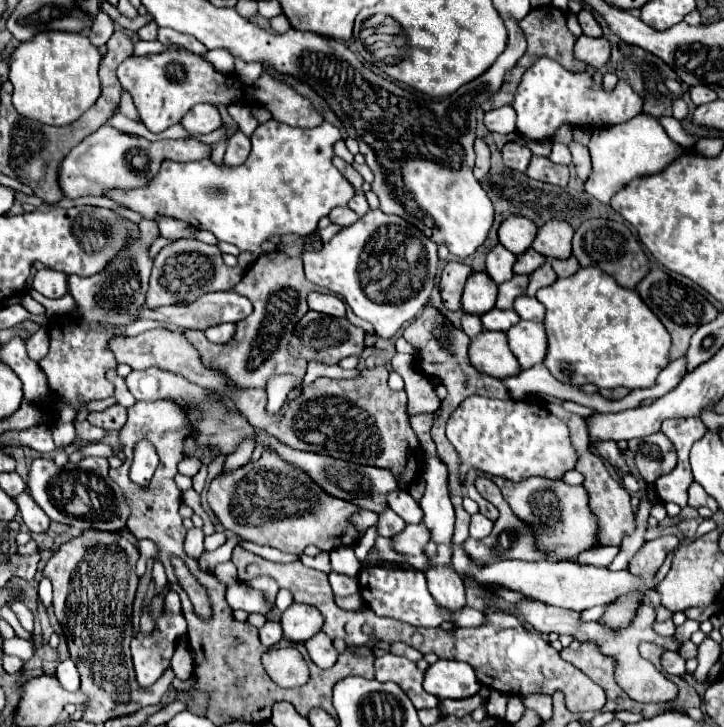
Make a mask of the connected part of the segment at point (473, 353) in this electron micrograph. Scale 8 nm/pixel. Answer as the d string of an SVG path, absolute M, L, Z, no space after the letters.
M483 330L479 336L475 336L469 346L469 360L475 370L497 380L511 378L521 370L517 358L507 346L505 332Z

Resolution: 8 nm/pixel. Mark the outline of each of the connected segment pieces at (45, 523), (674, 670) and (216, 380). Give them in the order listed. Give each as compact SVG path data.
M27 492L19 494L15 500L17 500L17 506L21 510L23 522L31 532L39 534L39 532L47 532L49 530L49 522L51 522L49 516L35 504L35 500Z
M665 650L665 652L661 654L661 666L663 666L663 670L669 672L669 674L675 674L675 676L685 674L685 660L683 660L677 652Z
M155 328L155 330L147 330L147 332L141 332L137 336L131 336L131 338L115 336L115 338L109 340L109 350L115 354L117 362L129 364L133 370L147 370L151 366L159 366L161 370L171 370L171 372L187 378L189 382L193 382L201 388L215 390L219 394L223 394L223 390L227 386L227 380L223 380L223 374L219 374L211 368L205 368L199 360L199 352L179 332Z

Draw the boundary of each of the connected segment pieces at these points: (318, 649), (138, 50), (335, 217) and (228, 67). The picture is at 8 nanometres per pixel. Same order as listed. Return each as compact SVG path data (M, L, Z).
M319 632L313 638L309 638L305 642L305 648L311 656L311 660L319 666L319 668L331 668L337 662L337 650L331 642L331 638L327 638L327 634Z
M137 40L135 42L135 54L133 56L145 56L145 54L151 54L151 52L163 52L167 46L161 44L161 42L145 42L145 40Z
M347 206L333 208L331 214L329 214L329 218L331 218L333 224L341 224L341 226L351 226L351 224L355 224L359 220L359 216L351 208L347 208Z
M209 50L203 54L205 60L209 60L219 72L223 74L233 74L233 56L227 54L227 50Z

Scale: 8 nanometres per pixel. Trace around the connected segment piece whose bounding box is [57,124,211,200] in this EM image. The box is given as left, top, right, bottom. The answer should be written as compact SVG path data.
M105 124L91 136L87 136L79 146L75 146L59 166L59 188L65 198L83 198L83 196L105 196L109 190L133 190L147 186L163 160L173 162L189 162L203 160L211 156L211 144L201 142L197 138L181 138L181 140L159 140L149 142L139 136L129 136L113 126Z

